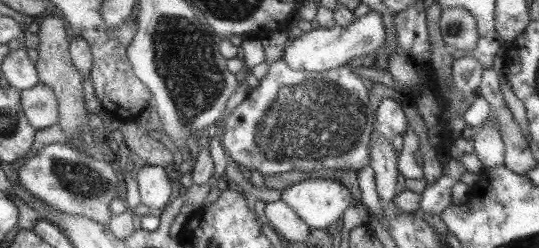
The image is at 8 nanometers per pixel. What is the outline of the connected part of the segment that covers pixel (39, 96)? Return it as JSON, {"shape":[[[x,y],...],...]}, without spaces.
{"shape":[[[38,83],[30,89],[20,90],[18,95],[20,95],[20,109],[35,130],[57,123],[56,99],[47,85]]]}

